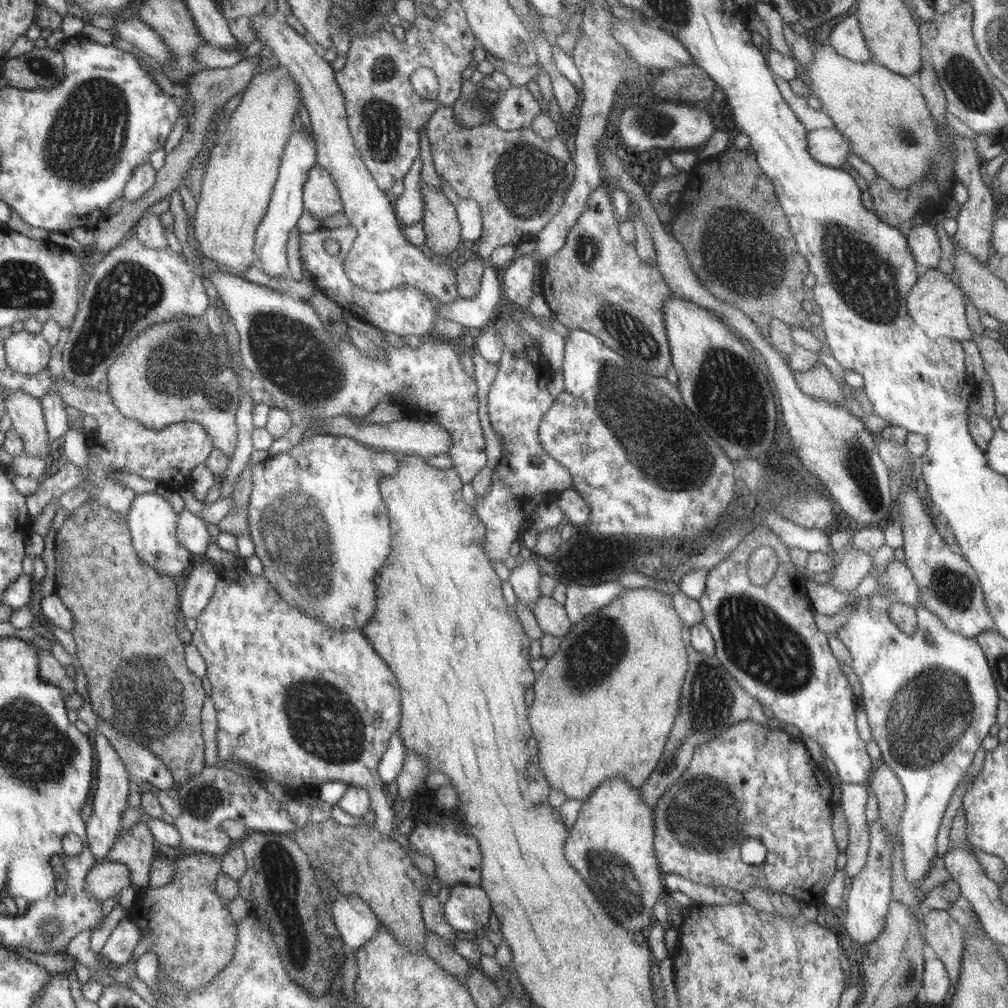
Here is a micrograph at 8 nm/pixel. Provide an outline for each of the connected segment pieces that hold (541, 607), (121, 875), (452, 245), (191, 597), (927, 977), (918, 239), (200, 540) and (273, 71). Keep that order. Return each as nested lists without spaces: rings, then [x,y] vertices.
[[[542,596],[536,599],[533,614],[538,622],[538,626],[546,635],[564,639],[572,624],[566,610],[550,596]]]
[[[102,860],[93,866],[87,877],[87,891],[106,900],[133,885],[130,869],[122,863]]]
[[[420,182],[425,200],[425,213],[422,225],[425,228],[425,251],[437,259],[437,256],[448,256],[460,244],[460,224],[456,218],[454,206],[442,191],[433,189]]]
[[[204,564],[192,568],[183,576],[183,596],[180,606],[185,620],[196,618],[210,603],[218,579],[215,570],[214,564]]]
[[[937,957],[925,961],[923,968],[921,995],[928,1002],[942,1002],[950,990],[952,979],[944,963]]]
[[[913,225],[905,230],[909,251],[921,269],[936,269],[940,260],[940,241],[930,225]]]
[[[183,509],[177,518],[176,535],[182,546],[192,554],[204,554],[214,539],[208,533],[208,522],[200,519],[190,509]]]
[[[276,64],[250,82],[242,93],[242,102],[217,136],[201,180],[191,235],[196,250],[214,260],[220,271],[244,278],[238,272],[246,272],[255,260],[252,248],[256,248],[256,228],[259,228],[256,224],[267,214],[298,106],[300,94],[296,82],[286,74],[286,68]]]

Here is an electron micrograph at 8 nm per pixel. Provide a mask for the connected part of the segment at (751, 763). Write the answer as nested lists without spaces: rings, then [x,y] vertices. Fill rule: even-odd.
[[[742,721],[729,726],[723,730],[716,738],[701,744],[693,754],[690,770],[685,770],[680,778],[666,791],[658,800],[655,806],[655,824],[657,826],[657,838],[654,842],[656,847],[658,862],[661,863],[662,872],[665,874],[679,874],[692,882],[705,884],[706,886],[725,886],[737,892],[744,892],[746,888],[764,888],[766,890],[780,892],[795,898],[800,902],[818,905],[823,900],[826,886],[830,884],[835,875],[836,857],[841,853],[835,842],[833,835],[833,805],[831,802],[833,785],[830,778],[824,775],[824,771],[819,764],[812,759],[806,745],[802,740],[786,733],[782,729],[771,729],[754,721]],[[749,838],[758,838],[766,849],[766,862],[758,866],[750,866],[740,858],[740,844]]]

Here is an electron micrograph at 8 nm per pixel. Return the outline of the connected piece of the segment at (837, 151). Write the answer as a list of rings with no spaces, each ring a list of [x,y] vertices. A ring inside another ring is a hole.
[[[818,129],[807,133],[808,153],[822,165],[839,168],[847,162],[850,140],[836,129]]]

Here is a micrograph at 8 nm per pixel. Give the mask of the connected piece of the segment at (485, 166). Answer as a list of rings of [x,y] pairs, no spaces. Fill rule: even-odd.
[[[440,106],[426,125],[426,136],[432,146],[432,160],[438,175],[445,178],[459,198],[475,200],[481,208],[483,232],[476,242],[475,254],[488,258],[498,246],[519,246],[523,242],[537,240],[540,233],[556,217],[564,205],[565,194],[573,184],[576,164],[570,158],[568,146],[560,135],[544,138],[530,129],[506,131],[498,128],[495,121],[464,127],[454,121],[453,106]]]

